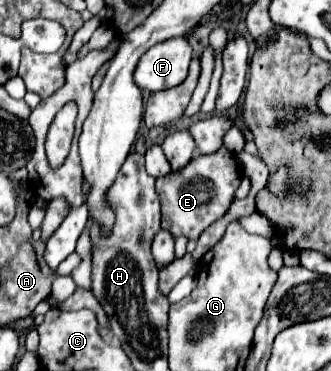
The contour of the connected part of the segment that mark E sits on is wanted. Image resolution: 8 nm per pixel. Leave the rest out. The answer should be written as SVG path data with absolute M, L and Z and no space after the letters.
M220 148L212 154L198 154L184 168L156 178L156 192L162 204L162 228L174 238L186 236L188 240L196 240L212 222L226 214L234 202L240 180L242 168L228 148Z

